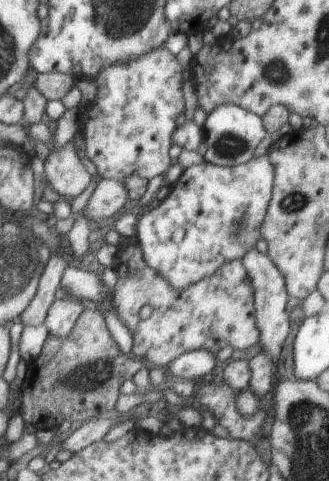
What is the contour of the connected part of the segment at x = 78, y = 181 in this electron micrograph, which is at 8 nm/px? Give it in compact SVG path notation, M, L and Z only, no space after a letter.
M74 138L62 149L50 147L52 154L45 165L45 175L52 188L69 202L89 186L91 176L74 149Z

